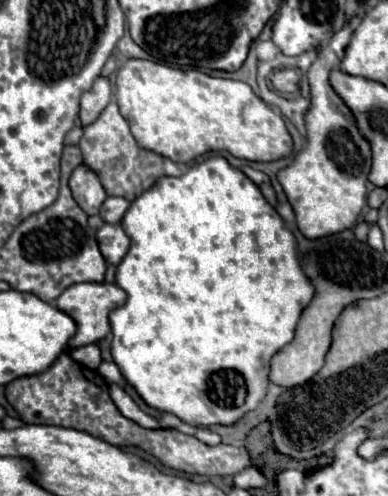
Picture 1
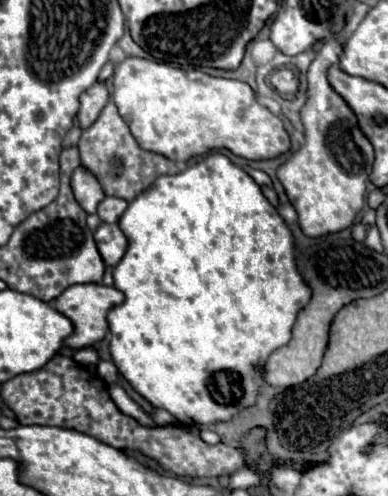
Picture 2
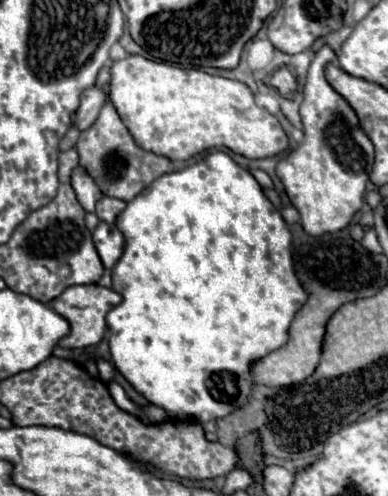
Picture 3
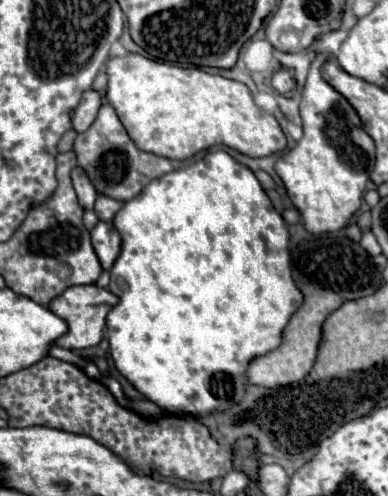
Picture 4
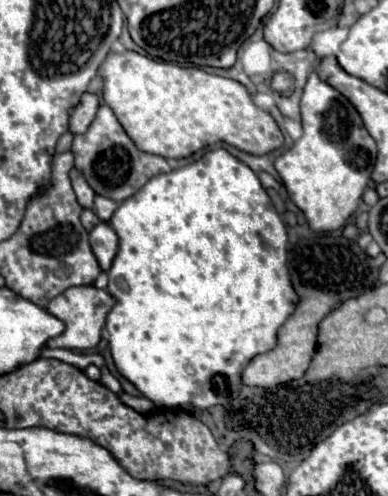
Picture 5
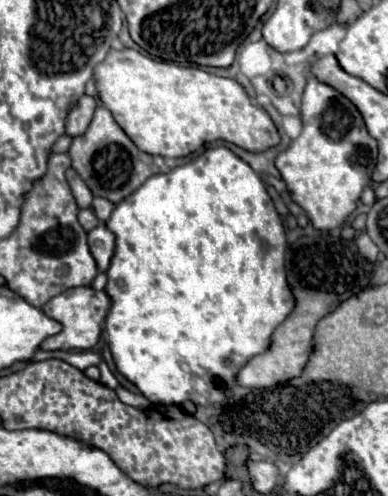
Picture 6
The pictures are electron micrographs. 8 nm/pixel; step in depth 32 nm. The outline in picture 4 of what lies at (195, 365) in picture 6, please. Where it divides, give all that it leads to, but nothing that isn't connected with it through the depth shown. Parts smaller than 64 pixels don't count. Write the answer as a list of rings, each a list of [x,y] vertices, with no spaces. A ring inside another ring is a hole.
[[[224,150],[208,152],[202,160],[194,162],[192,166],[168,172],[168,174],[152,180],[136,196],[136,202],[122,204],[122,208],[120,208],[120,212],[116,212],[112,224],[122,238],[122,248],[120,248],[120,256],[116,258],[116,262],[110,270],[108,290],[118,296],[118,304],[108,312],[106,328],[110,334],[110,354],[114,358],[118,372],[130,384],[134,384],[134,388],[138,392],[142,392],[150,402],[154,402],[162,410],[168,410],[174,414],[204,416],[204,414],[212,414],[214,410],[222,412],[222,410],[230,408],[232,404],[236,404],[238,400],[242,400],[244,388],[246,388],[246,368],[248,368],[250,360],[280,346],[282,330],[288,324],[288,318],[302,304],[302,294],[296,288],[292,274],[290,274],[286,224],[284,224],[282,216],[274,210],[270,198],[262,190],[254,172],[248,166],[236,162]]]

